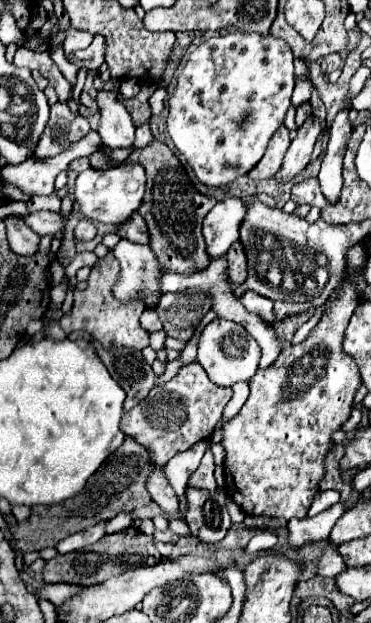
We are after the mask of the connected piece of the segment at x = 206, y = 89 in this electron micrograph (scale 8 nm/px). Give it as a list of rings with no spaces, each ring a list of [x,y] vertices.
[[[231,32],[209,38],[191,52],[177,80],[177,88],[169,96],[169,136],[203,184],[231,184],[237,176],[247,174],[265,154],[271,136],[281,126],[285,112],[291,104],[293,86],[293,52],[285,40],[273,38],[271,34],[261,36],[247,32]]]

